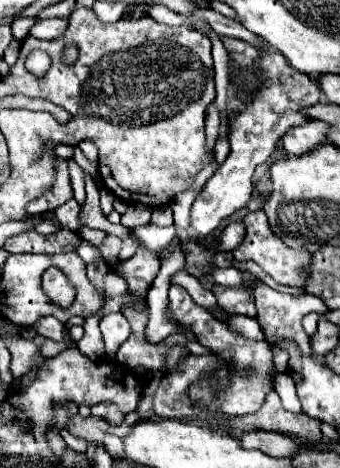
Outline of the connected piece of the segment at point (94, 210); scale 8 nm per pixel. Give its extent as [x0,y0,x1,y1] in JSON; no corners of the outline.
[80,173,129,237]

